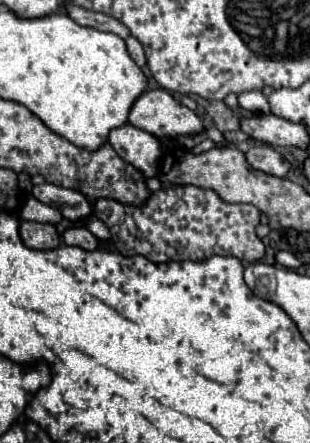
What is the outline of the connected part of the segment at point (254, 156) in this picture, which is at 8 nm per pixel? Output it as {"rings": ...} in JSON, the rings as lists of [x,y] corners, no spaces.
{"rings":[[[268,144],[250,148],[246,152],[246,160],[254,170],[260,170],[260,172],[266,172],[266,174],[272,174],[278,178],[284,178],[290,170],[290,162]]]}

